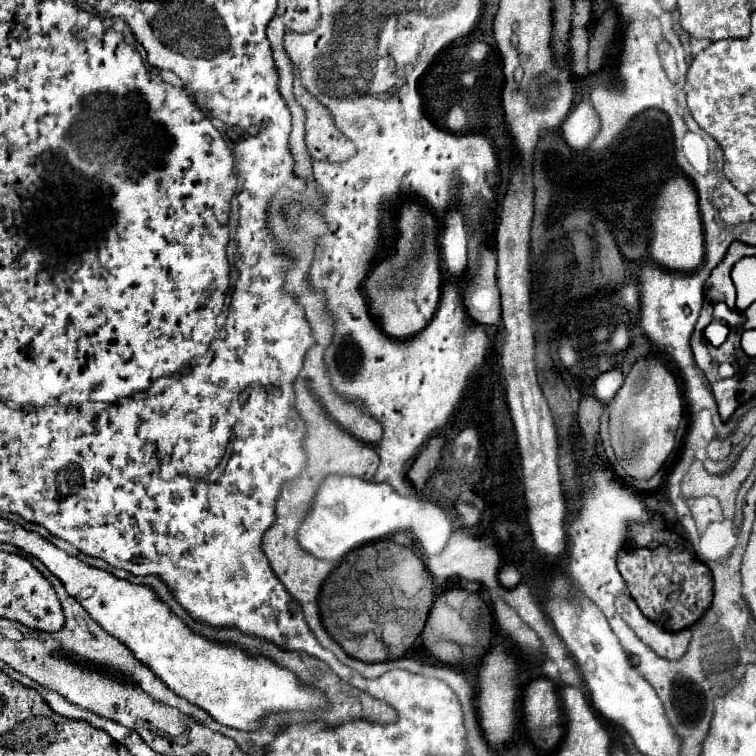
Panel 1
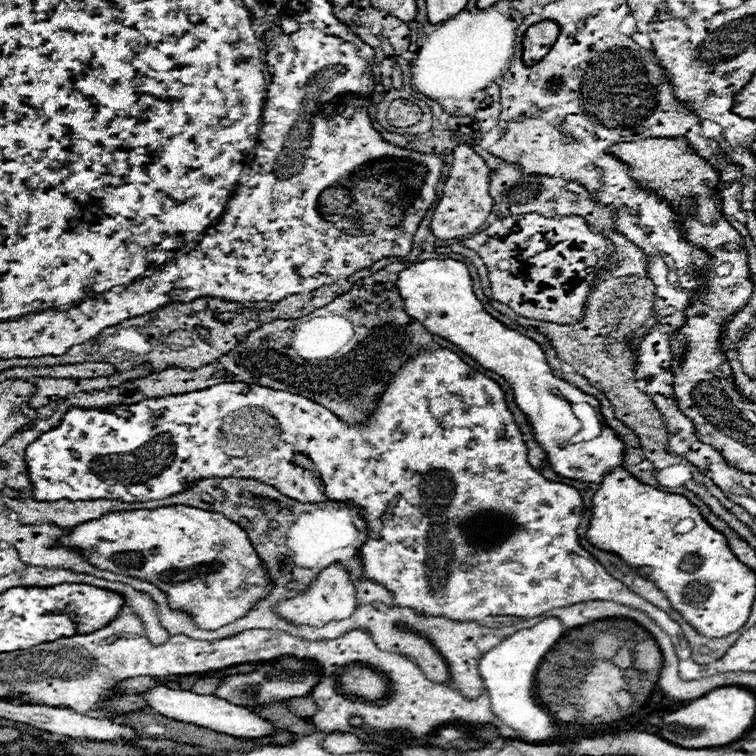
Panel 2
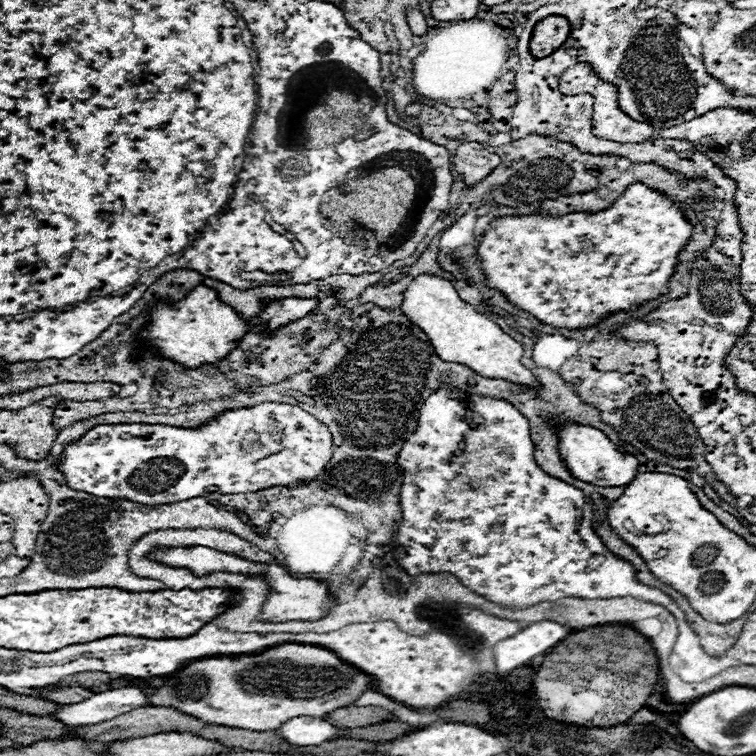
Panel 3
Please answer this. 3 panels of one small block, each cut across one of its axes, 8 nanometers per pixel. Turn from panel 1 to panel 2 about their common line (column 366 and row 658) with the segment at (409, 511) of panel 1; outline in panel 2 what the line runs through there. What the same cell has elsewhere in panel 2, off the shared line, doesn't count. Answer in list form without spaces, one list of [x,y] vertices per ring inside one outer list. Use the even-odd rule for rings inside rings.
[[[552,616],[538,622],[532,628],[524,628],[508,636],[504,642],[486,652],[478,662],[478,672],[484,682],[484,688],[490,694],[494,714],[510,728],[520,730],[522,738],[528,742],[542,742],[556,732],[554,716],[544,706],[540,708],[532,698],[532,682],[540,662],[544,660],[544,654],[560,640],[562,634],[564,634],[562,622]]]

